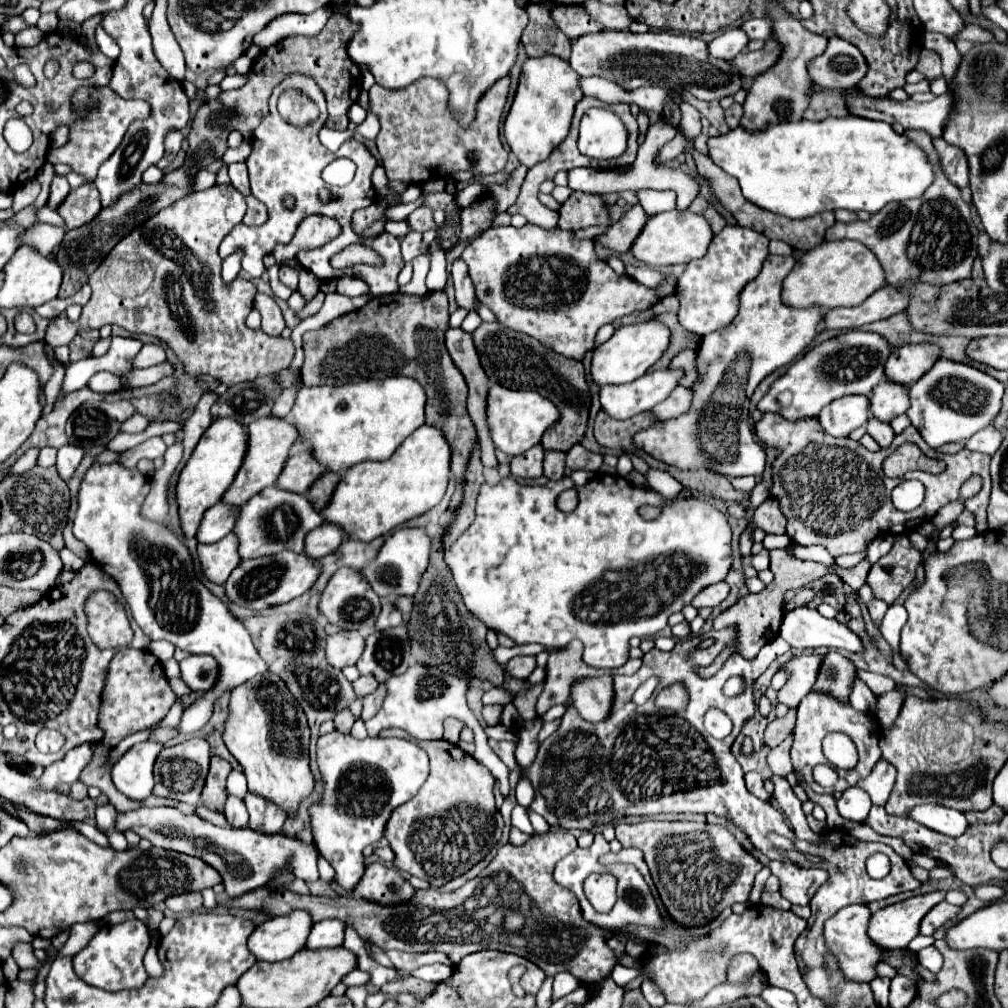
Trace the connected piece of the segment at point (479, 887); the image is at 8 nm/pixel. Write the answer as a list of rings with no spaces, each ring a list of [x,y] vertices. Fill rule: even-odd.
[[[547,832],[531,836],[523,846],[505,844],[497,850],[497,856],[487,868],[453,892],[417,890],[415,898],[399,910],[379,910],[371,902],[355,898],[319,898],[299,896],[289,890],[257,888],[245,898],[223,902],[227,908],[265,910],[271,916],[285,916],[293,910],[305,910],[313,922],[327,918],[341,920],[345,926],[353,926],[355,932],[385,952],[443,952],[455,966],[467,954],[481,950],[499,950],[523,956],[537,964],[549,978],[559,972],[569,972],[585,984],[597,984],[611,974],[619,964],[615,952],[607,946],[611,930],[599,930],[583,920],[575,894],[563,890],[553,882],[555,864],[577,848],[577,838],[569,832]]]

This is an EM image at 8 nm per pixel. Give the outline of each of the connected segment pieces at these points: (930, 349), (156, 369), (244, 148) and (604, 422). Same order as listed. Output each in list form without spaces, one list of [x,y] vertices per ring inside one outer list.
[[[907,344],[895,348],[885,362],[885,376],[889,382],[909,386],[917,382],[939,358],[935,344]]]
[[[163,362],[163,364],[153,366],[153,368],[133,368],[121,380],[123,380],[123,384],[127,384],[127,388],[139,388],[153,385],[160,381],[163,376],[169,376],[173,372],[175,372],[175,368],[171,366],[171,362]]]
[[[243,140],[241,146],[229,148],[229,150],[225,152],[223,158],[221,158],[221,162],[223,162],[225,166],[229,166],[229,164],[233,164],[233,162],[245,162],[249,154],[251,154],[251,142],[249,142],[249,140]]]
[[[599,412],[595,418],[595,438],[601,446],[611,448],[611,450],[625,450],[625,444],[631,444],[631,438],[635,432],[639,432],[641,428],[647,428],[655,422],[655,418],[649,412],[637,414],[631,420],[613,420],[607,418],[607,414]]]

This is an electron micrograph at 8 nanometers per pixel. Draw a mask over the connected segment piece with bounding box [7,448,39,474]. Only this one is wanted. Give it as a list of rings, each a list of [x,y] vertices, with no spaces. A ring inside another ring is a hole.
[[[31,448],[31,450],[27,450],[11,468],[9,468],[9,472],[7,474],[23,474],[23,472],[27,472],[27,470],[31,470],[33,466],[35,466],[35,462],[37,462],[37,448]]]

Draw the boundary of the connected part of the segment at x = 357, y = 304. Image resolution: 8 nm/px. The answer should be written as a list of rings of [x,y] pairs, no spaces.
[[[337,292],[328,293],[325,296],[325,301],[321,311],[300,321],[293,330],[293,334],[291,334],[291,338],[293,338],[295,346],[297,346],[297,356],[295,356],[295,362],[291,364],[291,368],[295,370],[295,374],[297,374],[297,376],[299,376],[299,368],[301,368],[301,362],[303,362],[301,336],[303,337],[303,334],[307,331],[319,329],[343,314],[363,307],[370,298],[370,295],[348,297],[338,294]]]

